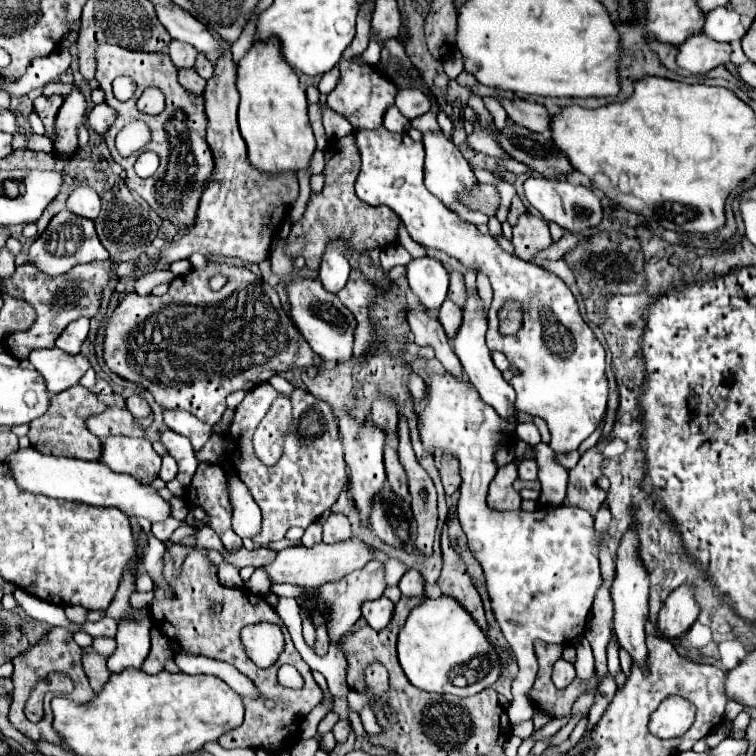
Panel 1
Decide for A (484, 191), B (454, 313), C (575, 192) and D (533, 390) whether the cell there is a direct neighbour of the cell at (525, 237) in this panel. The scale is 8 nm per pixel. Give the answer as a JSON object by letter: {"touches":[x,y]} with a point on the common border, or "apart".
{"A":"apart","B":"apart","C":{"touches":[540,216]},"D":{"touches":[523,259]}}

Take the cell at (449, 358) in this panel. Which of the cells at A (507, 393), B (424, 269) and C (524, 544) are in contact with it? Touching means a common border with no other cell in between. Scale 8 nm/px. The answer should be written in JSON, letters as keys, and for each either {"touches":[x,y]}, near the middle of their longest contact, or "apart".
{"A":{"touches":[456,356]},"B":{"touches":[429,312]},"C":{"touches":[454,376]}}

